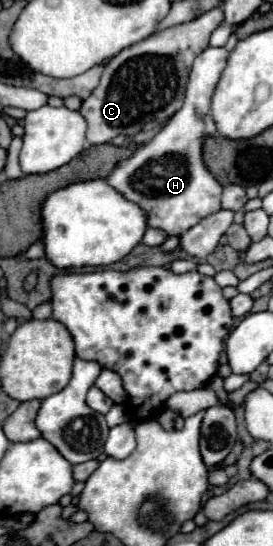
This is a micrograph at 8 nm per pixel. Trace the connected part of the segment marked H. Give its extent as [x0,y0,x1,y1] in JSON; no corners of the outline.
[107,47,225,235]

